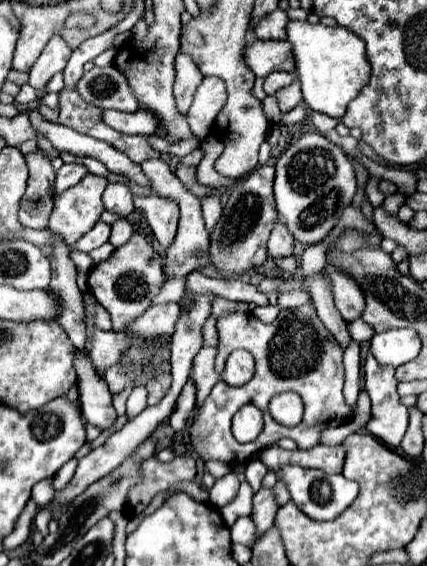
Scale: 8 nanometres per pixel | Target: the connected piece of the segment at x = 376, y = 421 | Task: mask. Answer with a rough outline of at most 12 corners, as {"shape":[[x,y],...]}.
{"shape":[[368,354],[364,388],[372,400],[366,428],[398,448],[408,408],[396,392],[392,366]]}

